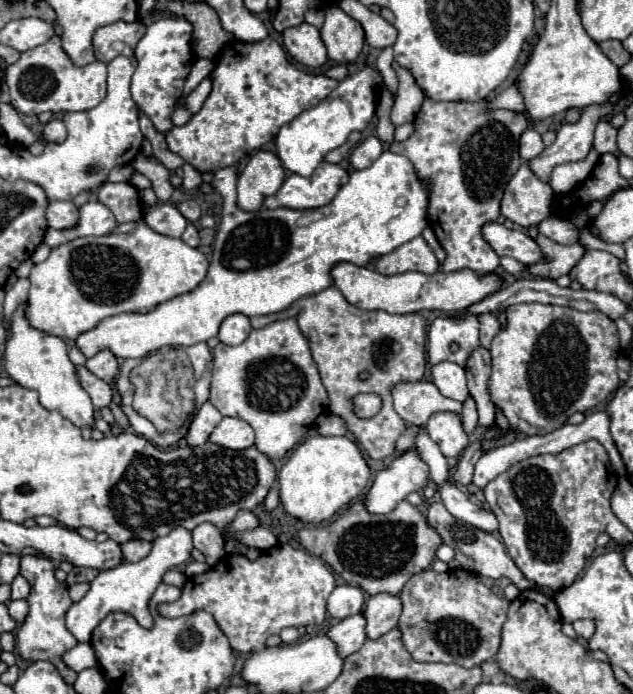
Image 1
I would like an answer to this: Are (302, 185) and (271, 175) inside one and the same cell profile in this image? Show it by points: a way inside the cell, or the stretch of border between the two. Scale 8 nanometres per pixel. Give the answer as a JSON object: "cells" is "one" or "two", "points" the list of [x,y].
{"cells":"two","points":[[263,207],[263,201],[268,196],[273,196],[276,192],[278,192],[278,190],[282,187],[282,184],[285,182],[288,173]]}

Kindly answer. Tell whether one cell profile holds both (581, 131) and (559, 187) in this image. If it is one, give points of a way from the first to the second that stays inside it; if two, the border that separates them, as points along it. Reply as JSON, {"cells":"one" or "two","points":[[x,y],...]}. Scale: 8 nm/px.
{"cells":"two","points":[[550,183],[552,172],[556,166],[583,160],[593,147]]}

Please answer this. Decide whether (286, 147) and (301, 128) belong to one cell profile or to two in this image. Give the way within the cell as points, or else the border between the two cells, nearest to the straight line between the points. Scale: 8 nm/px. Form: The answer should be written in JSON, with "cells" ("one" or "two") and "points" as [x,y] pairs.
{"cells":"one","points":[[291,137]]}

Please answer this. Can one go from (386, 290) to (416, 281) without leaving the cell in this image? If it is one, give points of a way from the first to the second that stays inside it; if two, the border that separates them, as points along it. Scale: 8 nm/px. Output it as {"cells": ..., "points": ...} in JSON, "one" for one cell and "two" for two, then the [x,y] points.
{"cells":"one","points":[[403,290]]}

